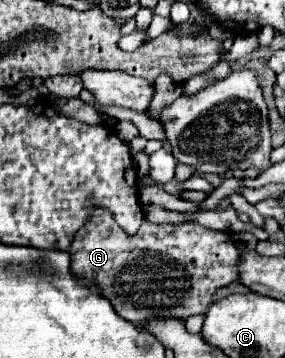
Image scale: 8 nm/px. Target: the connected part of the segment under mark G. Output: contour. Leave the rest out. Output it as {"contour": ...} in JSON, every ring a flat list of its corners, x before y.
{"contour":[[107,212,95,214,73,238,73,244,69,248,73,262,71,270,79,278,87,278,91,284,99,288,99,294,105,296,115,312,133,322,135,326,145,326,151,318,177,318,187,320,193,314,205,314,211,306,213,294,229,286,239,278,239,262,241,262,241,250,233,244,233,238,229,232,211,230,197,222,185,222,185,224,153,224,145,220,141,228,135,234,127,234,123,228,119,228]]}

